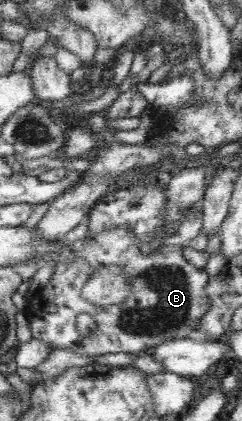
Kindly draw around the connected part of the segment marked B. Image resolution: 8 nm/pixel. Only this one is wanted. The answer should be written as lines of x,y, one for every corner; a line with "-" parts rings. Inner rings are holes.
128,229
104,231
104,235
87,235
81,241
73,243
74,252
79,260
77,264
56,265
49,282
26,299
23,320
28,323
31,335
49,343
52,347
70,350
80,356
97,356
109,353
144,353
154,345
160,345
170,339
186,339
198,325
198,319
208,311
208,296
204,294
209,275
205,268
198,268
186,261
183,247
176,240
158,247
152,253
142,253
135,245
135,236
-
116,266
124,270
124,282
130,293
122,303
112,305
94,305
83,296
85,283
99,274
102,268
-
80,314
90,314
97,323
96,335
85,340
78,333
76,323

